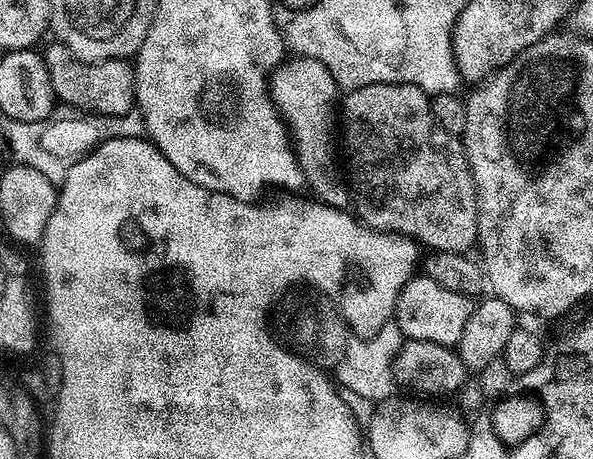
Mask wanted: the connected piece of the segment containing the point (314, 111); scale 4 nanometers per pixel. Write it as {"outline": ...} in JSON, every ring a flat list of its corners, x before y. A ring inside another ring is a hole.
{"outline":[[293,57,283,66,279,67,271,77,271,94,273,104,277,106,278,112,289,128,291,142,297,152,297,160,301,171,305,175,305,182,308,190,313,190,318,200,327,207,345,209,350,206,351,196,349,188,337,176,337,163,333,160,333,139,335,143,335,108,339,103,339,88,327,69,314,59,304,57]]}

